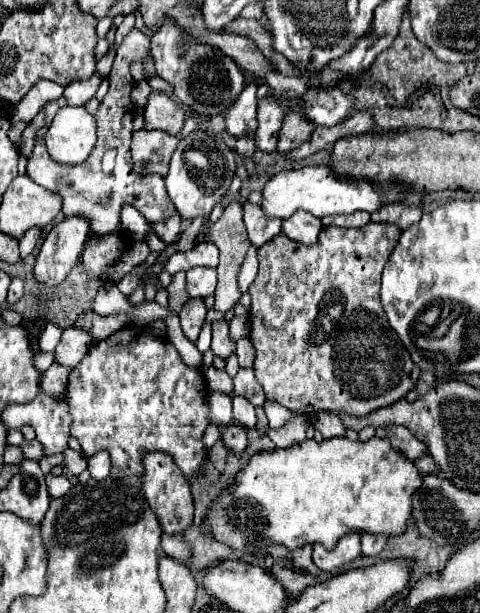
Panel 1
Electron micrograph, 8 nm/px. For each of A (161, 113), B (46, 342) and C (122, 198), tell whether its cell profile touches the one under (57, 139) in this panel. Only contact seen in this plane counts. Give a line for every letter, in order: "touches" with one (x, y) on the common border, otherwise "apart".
A: apart
B: apart
C: touches (78, 163)

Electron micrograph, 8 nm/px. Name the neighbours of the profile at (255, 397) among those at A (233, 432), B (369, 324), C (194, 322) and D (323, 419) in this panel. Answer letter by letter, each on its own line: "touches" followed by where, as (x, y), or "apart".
A: apart
B: touches (259, 383)
C: apart
D: apart

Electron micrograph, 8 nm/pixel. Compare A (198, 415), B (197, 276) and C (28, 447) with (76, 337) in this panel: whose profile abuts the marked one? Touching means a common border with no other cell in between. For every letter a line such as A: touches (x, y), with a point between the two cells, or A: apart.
A: touches (85, 353)
B: apart
C: apart

